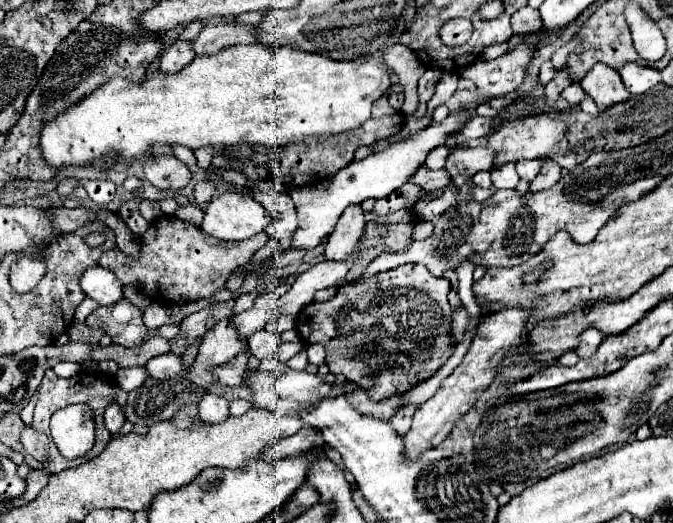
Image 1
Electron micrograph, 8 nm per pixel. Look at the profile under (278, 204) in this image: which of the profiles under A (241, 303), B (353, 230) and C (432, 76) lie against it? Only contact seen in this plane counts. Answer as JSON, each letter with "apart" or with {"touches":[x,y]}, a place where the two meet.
{"A":"apart","B":"apart","C":"apart"}

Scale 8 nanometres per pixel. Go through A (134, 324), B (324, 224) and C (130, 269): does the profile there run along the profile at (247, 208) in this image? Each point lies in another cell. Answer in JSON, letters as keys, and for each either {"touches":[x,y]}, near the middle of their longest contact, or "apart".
{"A":"apart","B":"apart","C":{"touches":[228,240]}}

